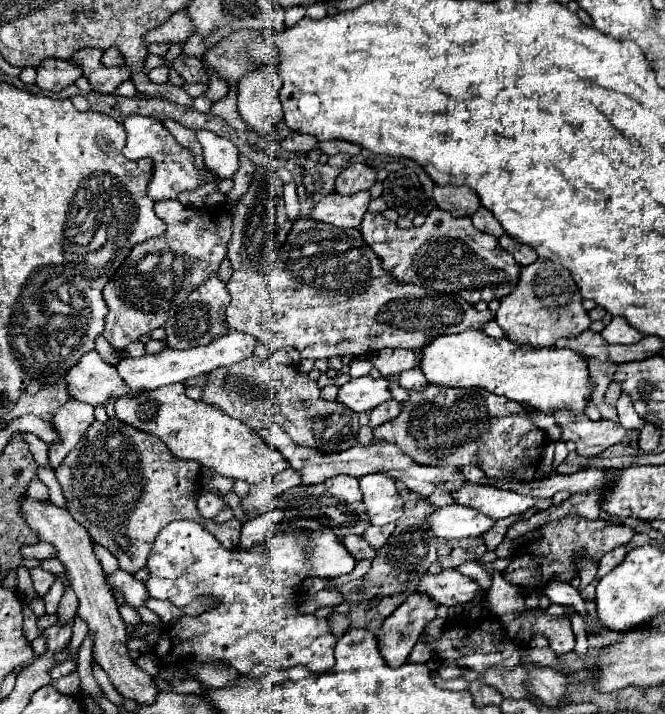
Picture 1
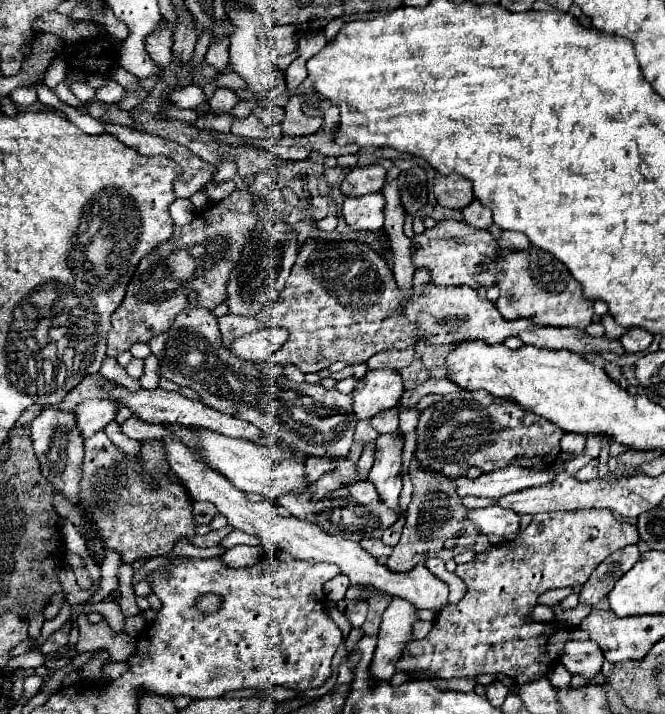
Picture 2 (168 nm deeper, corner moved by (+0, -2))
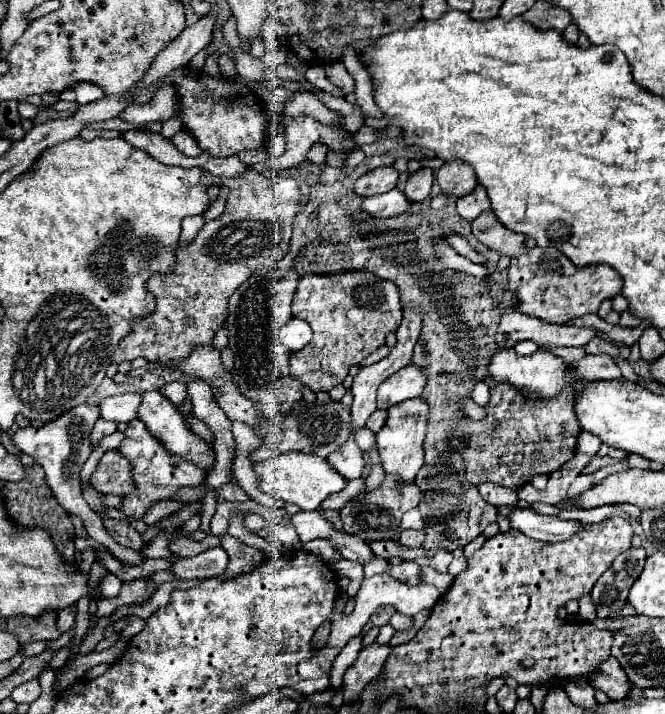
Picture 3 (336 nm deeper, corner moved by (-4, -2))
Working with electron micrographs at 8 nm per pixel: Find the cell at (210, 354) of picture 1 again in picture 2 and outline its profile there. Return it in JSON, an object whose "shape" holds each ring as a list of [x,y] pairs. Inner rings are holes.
{"shape":[[[260,329],[248,335],[242,335],[238,339],[234,339],[230,343],[230,353],[236,355],[242,361],[250,361],[250,363],[262,363],[266,361],[276,349],[282,347],[282,343],[286,341],[288,331],[286,329]]]}

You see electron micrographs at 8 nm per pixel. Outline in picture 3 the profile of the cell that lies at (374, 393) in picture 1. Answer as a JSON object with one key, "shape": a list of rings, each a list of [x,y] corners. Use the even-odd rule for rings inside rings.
{"shape":[[[406,365],[378,387],[378,409],[392,407],[406,399],[420,397],[426,387],[426,373],[416,365]]]}

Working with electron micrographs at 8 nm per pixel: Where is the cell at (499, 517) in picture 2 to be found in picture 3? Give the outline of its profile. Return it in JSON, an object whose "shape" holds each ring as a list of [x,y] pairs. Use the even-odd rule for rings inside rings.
{"shape":[[[516,507],[514,513],[508,517],[512,527],[522,531],[524,535],[540,541],[566,541],[582,531],[584,523],[580,521],[566,521],[550,515],[540,515],[534,509],[520,509]]]}

